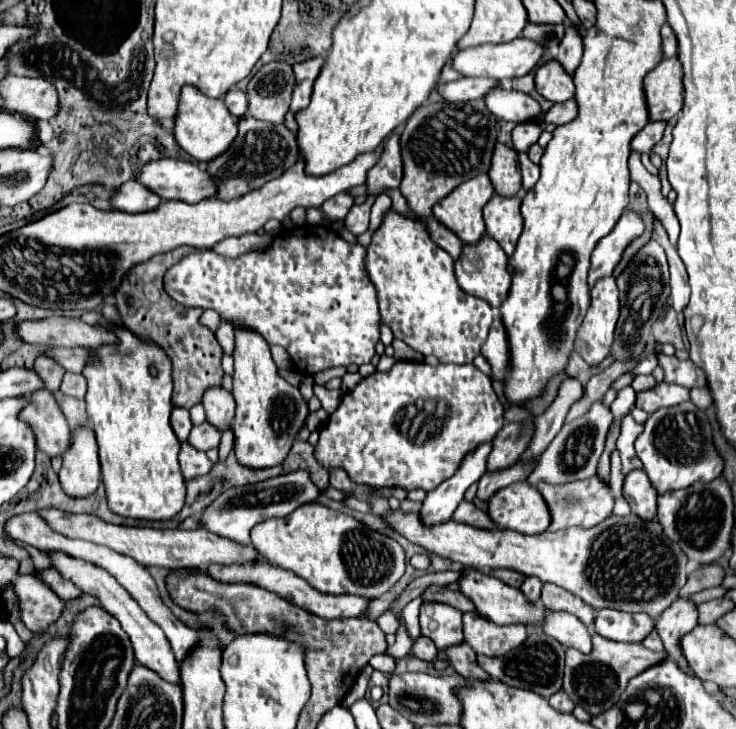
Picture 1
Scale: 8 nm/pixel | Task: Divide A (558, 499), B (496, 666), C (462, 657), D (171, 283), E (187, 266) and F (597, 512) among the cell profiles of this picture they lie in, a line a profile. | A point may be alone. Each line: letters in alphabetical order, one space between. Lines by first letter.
A F
B
C
D E

